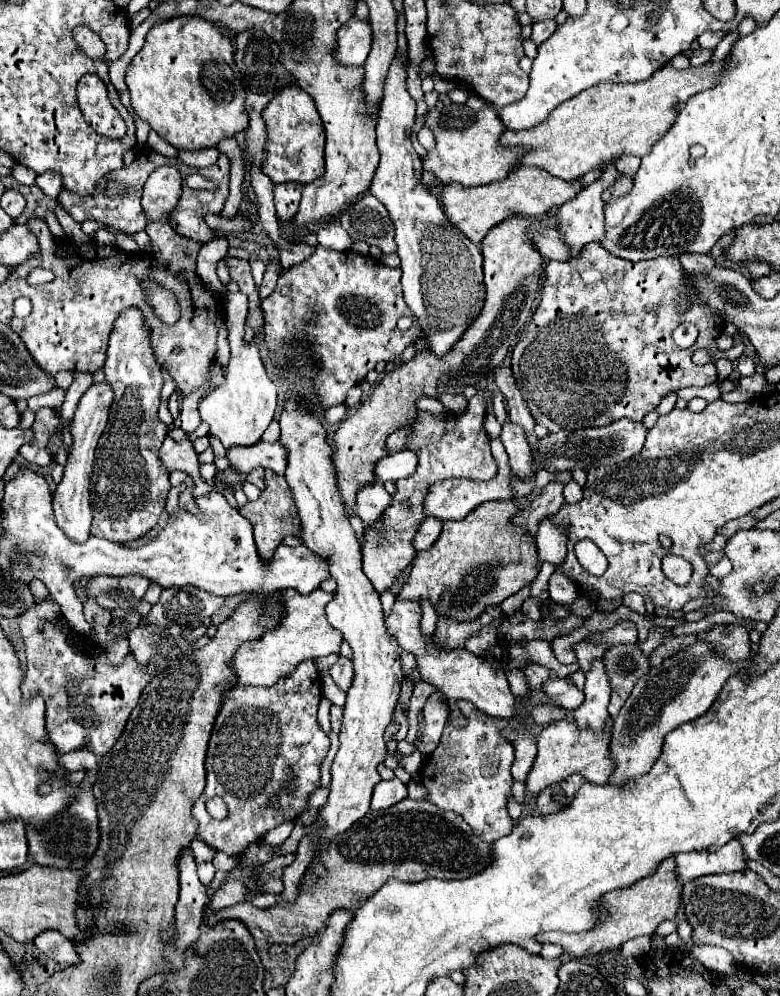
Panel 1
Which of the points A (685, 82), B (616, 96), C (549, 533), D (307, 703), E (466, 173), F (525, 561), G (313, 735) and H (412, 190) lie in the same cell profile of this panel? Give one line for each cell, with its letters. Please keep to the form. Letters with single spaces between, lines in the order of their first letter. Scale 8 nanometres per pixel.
A B
C
D G
E
F
H

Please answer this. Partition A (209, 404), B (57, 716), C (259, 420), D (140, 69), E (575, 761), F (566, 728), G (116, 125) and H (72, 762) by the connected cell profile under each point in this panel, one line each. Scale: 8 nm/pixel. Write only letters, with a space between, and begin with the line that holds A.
A C
B
D
E F
G
H

